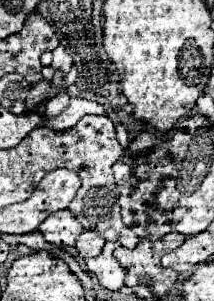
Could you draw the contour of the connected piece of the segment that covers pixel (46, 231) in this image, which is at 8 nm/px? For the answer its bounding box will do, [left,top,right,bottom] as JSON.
[39,209,83,247]

